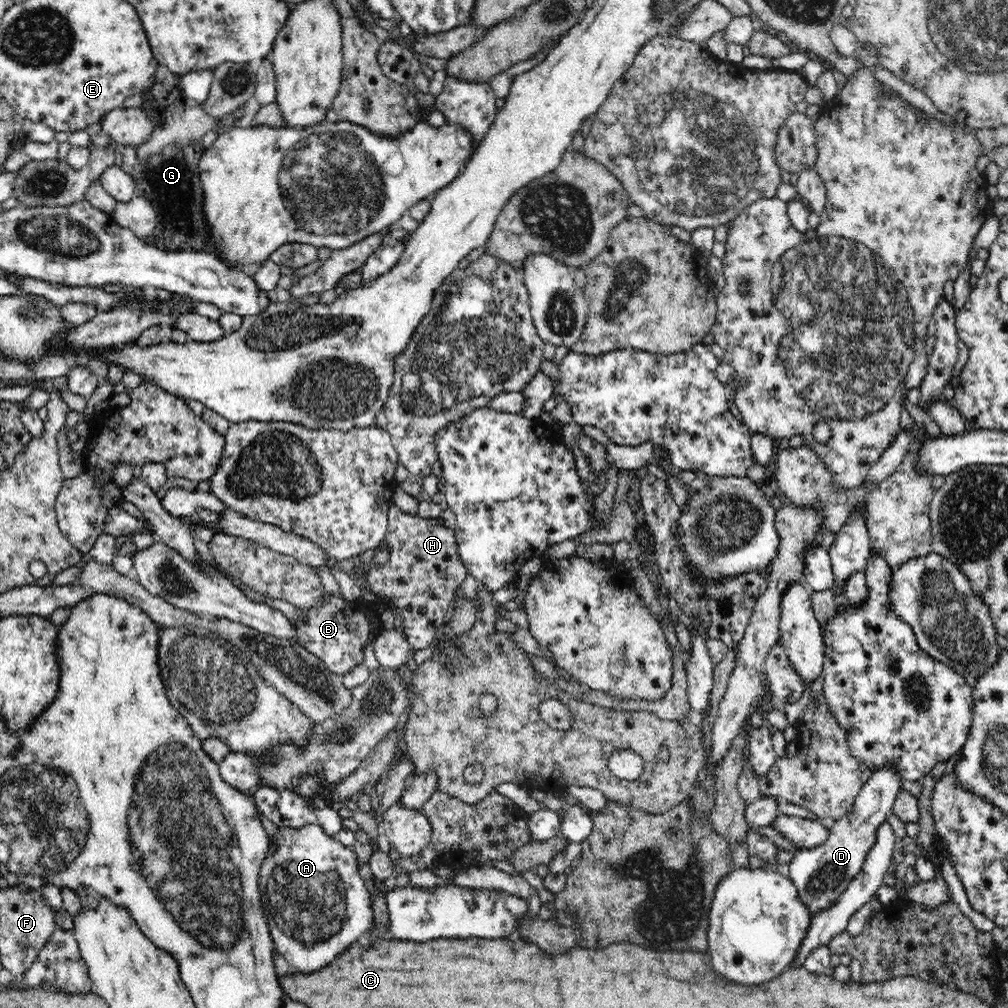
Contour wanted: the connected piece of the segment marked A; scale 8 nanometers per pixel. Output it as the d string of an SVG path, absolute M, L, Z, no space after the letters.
M306 824L298 830L277 828L275 843L268 837L268 846L258 888L262 914L266 917L275 949L286 957L290 966L296 966L300 972L318 972L352 944L362 942L363 936L376 927L371 907L374 894L359 874L357 854L353 847L346 847L337 838L328 836L318 824Z

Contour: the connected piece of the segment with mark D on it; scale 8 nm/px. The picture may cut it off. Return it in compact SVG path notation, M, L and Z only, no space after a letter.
M884 767L874 771L872 777L860 788L854 807L840 820L828 823L828 838L824 844L811 849L798 848L793 852L790 864L790 880L794 882L801 900L813 915L832 906L840 894L862 871L866 855L874 844L877 828L892 813L900 790L907 788L895 768Z

